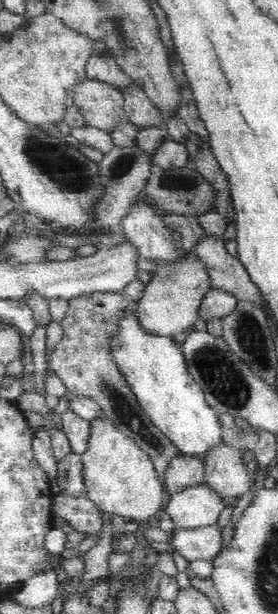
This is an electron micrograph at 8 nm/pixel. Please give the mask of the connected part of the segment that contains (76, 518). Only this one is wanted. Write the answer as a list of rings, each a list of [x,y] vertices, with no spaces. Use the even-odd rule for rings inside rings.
[[[56,494],[52,504],[53,516],[61,516],[77,531],[95,534],[101,532],[103,520],[101,511],[86,494],[78,497],[69,497]]]

